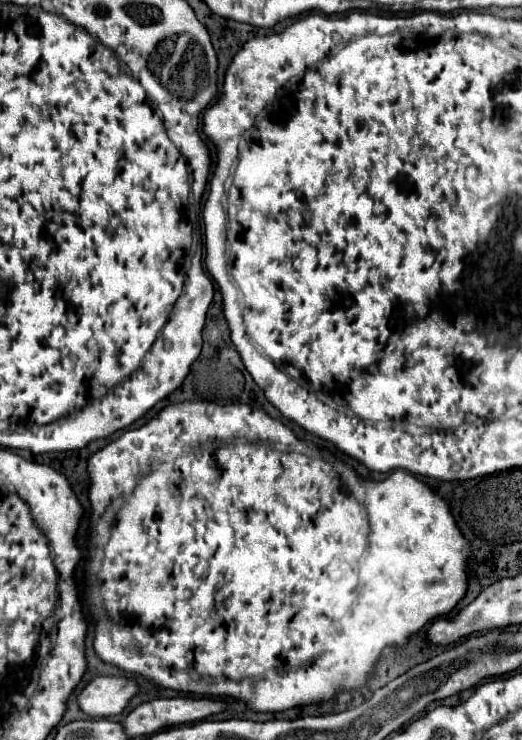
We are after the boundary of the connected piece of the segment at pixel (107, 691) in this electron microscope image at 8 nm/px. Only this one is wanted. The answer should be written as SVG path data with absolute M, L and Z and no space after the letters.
M96 676L78 694L78 704L92 718L108 718L108 716L122 714L138 692L140 686L134 678Z

